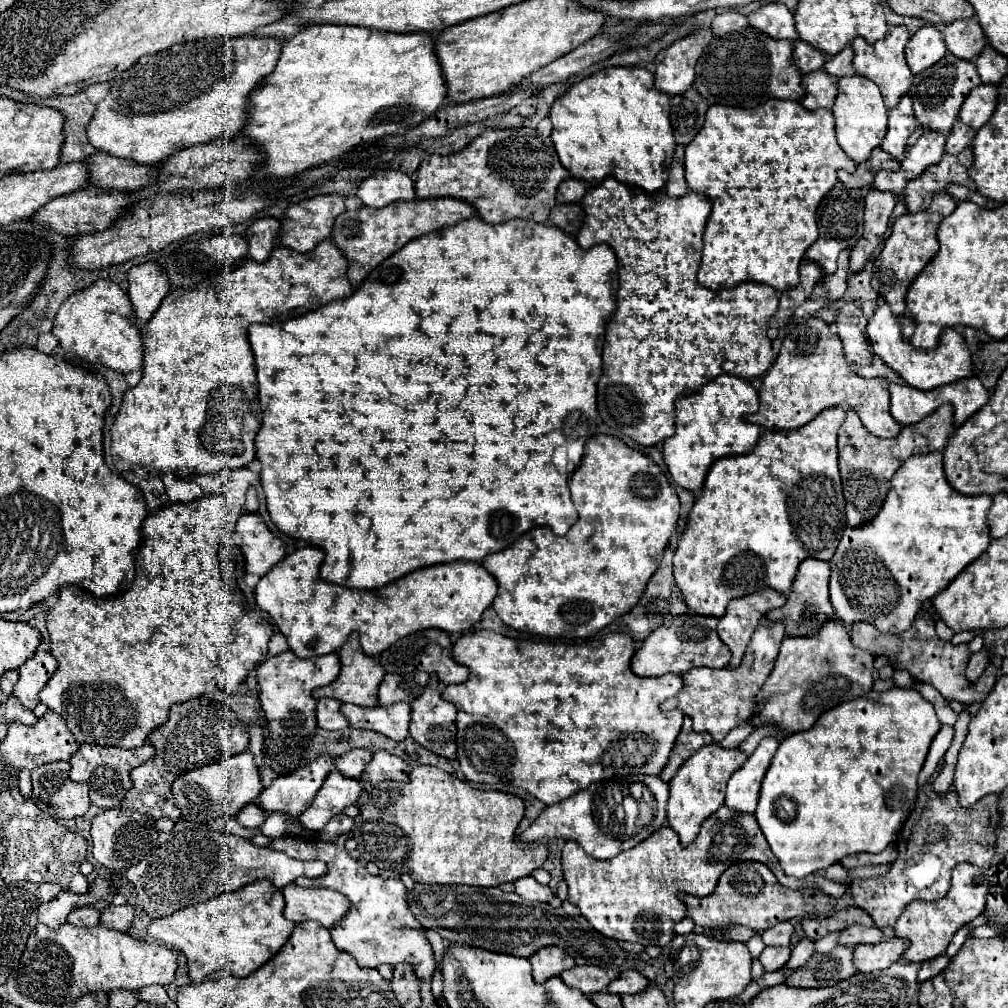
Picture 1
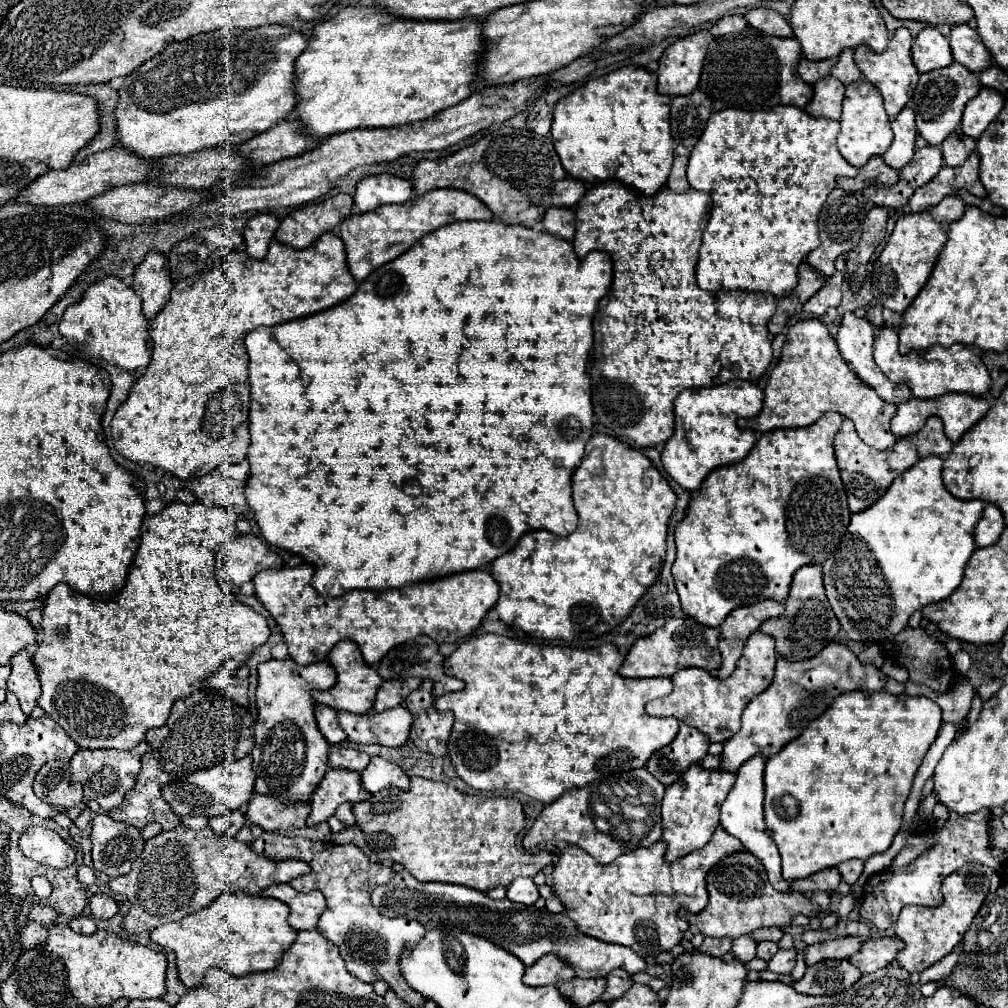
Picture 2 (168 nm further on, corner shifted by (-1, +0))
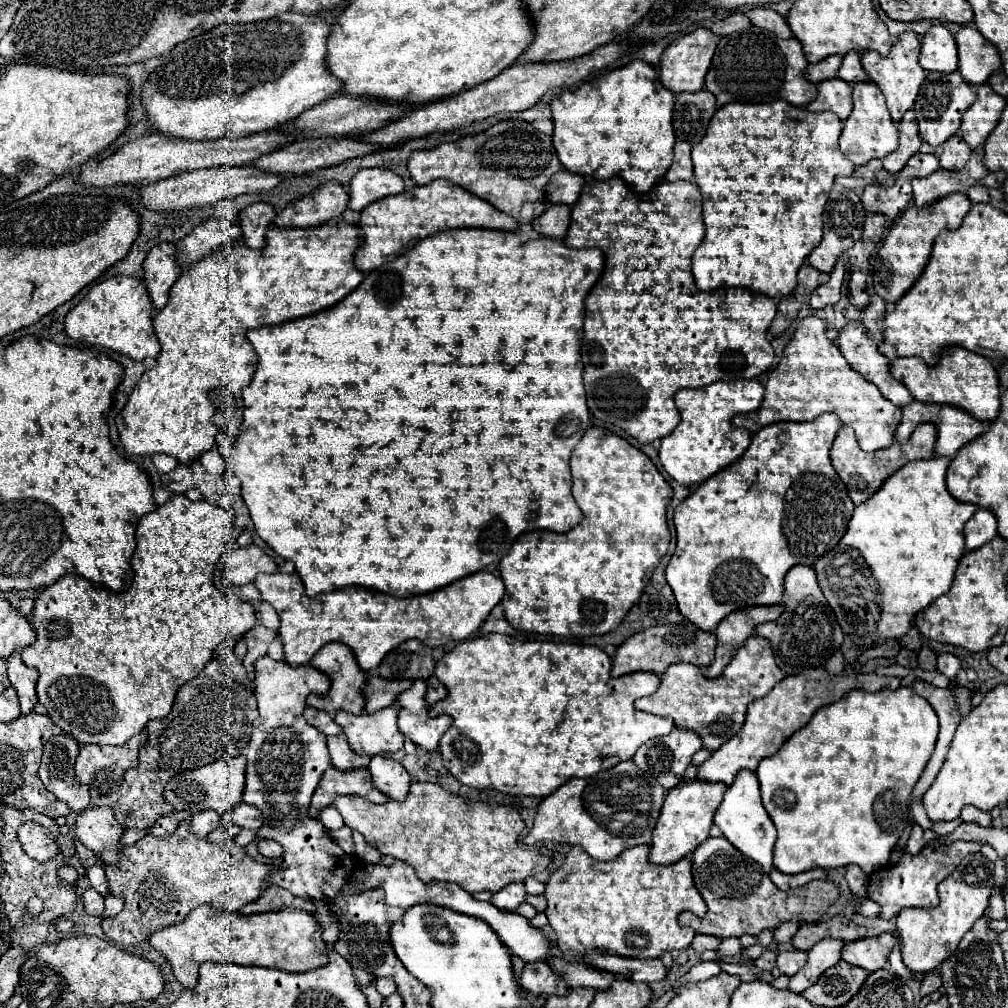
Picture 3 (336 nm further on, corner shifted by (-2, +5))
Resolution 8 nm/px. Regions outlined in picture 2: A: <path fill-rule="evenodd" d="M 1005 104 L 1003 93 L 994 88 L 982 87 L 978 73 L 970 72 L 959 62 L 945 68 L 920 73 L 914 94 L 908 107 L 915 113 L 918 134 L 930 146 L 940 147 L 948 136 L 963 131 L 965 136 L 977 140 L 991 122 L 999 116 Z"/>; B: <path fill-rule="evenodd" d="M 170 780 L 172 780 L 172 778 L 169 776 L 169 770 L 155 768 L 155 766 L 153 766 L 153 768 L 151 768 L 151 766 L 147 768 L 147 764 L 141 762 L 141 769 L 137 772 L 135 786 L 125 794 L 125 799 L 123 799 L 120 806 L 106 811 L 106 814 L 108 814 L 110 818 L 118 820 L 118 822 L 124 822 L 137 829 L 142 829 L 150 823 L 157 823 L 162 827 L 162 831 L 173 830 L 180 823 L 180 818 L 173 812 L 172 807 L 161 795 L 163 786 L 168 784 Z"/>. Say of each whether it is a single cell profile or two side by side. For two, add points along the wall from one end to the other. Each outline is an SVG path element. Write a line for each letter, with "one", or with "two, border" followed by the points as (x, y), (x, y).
A: two, border (981, 86), (977, 94), (963, 108), (959, 129)
B: one

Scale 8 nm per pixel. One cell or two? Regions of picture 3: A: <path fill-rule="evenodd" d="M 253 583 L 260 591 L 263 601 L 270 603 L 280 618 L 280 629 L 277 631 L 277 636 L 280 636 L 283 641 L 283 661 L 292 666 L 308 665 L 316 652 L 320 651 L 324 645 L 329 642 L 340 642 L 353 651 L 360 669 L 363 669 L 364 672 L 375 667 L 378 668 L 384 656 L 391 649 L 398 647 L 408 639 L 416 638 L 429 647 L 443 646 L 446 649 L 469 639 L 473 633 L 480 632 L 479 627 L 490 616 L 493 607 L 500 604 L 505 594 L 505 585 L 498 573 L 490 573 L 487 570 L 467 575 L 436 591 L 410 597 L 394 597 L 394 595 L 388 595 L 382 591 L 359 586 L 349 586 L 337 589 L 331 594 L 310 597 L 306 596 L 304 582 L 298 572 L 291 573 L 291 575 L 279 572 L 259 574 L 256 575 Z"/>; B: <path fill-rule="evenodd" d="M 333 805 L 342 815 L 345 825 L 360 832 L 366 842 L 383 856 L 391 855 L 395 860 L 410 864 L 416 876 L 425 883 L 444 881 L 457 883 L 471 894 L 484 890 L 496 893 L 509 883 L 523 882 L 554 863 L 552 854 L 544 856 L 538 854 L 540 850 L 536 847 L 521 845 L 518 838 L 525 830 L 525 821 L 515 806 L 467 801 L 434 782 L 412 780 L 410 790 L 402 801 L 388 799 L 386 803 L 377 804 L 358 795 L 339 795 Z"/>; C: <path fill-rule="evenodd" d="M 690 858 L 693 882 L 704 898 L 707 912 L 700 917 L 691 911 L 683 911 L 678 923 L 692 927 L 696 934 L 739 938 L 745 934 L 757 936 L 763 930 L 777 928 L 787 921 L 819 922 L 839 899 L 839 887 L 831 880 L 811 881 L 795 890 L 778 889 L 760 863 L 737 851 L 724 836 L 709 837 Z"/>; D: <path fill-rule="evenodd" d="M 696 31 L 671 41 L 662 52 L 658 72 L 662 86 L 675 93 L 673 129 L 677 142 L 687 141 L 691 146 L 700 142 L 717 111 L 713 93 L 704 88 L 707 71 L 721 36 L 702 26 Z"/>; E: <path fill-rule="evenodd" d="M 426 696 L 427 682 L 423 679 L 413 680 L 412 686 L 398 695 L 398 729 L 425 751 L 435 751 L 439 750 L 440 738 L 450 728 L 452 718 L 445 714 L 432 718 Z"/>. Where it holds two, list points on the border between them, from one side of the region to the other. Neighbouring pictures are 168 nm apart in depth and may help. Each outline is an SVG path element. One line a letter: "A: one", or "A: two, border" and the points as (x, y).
A: one
B: one
C: one
D: two, border (703, 88), (693, 92), (683, 91), (675, 94)
E: one

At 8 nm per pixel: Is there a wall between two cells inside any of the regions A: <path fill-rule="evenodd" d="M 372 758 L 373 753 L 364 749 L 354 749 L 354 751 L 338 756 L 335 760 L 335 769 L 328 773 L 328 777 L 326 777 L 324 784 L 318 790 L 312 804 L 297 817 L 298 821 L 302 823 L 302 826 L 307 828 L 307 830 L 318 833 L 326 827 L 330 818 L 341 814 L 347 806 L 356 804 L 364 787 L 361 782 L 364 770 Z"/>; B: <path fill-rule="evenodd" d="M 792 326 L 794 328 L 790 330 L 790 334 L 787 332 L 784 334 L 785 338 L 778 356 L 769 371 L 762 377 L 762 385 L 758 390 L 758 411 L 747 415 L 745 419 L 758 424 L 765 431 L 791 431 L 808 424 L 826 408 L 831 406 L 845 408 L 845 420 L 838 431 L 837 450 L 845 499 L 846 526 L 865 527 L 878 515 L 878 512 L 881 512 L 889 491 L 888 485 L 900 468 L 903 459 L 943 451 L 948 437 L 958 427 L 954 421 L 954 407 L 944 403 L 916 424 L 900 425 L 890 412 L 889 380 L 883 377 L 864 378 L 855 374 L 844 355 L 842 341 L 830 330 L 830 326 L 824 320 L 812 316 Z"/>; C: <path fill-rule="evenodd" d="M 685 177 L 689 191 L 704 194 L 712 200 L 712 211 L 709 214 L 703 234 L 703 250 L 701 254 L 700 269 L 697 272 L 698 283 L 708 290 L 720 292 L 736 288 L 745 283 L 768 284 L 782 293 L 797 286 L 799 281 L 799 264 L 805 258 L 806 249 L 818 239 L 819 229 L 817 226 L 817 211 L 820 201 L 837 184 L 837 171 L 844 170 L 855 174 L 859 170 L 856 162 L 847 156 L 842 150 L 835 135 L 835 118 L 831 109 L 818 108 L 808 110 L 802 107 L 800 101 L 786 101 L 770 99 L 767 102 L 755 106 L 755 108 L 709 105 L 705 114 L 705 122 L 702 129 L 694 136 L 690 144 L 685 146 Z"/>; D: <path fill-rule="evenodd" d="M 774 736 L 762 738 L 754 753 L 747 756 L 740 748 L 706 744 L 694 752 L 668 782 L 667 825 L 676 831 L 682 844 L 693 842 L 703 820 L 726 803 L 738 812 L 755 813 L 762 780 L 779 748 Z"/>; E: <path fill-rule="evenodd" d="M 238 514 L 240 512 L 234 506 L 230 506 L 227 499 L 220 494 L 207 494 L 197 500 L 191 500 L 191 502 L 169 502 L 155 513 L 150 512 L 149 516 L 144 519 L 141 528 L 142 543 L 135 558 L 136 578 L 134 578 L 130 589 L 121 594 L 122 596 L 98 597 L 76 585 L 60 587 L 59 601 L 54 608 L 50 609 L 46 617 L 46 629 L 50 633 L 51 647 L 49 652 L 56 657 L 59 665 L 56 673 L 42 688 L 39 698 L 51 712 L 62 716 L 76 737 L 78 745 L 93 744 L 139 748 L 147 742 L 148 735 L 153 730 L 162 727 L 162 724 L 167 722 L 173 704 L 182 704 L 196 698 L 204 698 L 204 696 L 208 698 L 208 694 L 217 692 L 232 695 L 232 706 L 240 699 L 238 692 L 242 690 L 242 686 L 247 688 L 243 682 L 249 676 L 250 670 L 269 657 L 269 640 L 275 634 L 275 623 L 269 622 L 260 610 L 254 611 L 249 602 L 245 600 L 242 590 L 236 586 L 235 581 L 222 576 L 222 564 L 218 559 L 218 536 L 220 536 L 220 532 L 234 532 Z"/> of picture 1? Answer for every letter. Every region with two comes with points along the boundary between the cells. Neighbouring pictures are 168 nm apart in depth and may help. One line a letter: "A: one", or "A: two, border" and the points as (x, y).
A: two, border (335, 769), (345, 777), (352, 777), (360, 781)
B: two, border (845, 408), (850, 407), (861, 422), (880, 437), (892, 437), (903, 426)
C: one
D: two, border (748, 756), (727, 780), (724, 790), (725, 802)
E: one

